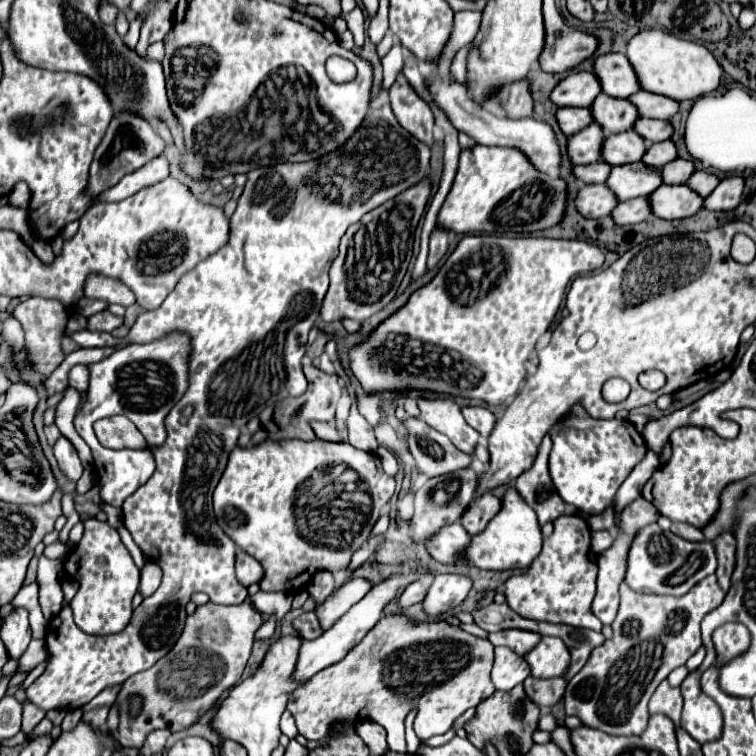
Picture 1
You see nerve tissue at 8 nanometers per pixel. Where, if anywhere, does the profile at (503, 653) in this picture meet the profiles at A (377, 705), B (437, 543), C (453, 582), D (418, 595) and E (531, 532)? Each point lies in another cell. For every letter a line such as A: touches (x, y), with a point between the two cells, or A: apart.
A: touches (491, 669)
B: apart
C: apart
D: apart
E: apart

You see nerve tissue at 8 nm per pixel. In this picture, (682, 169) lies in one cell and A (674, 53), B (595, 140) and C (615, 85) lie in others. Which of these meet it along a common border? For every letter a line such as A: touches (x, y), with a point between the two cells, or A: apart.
A: apart
B: apart
C: apart

